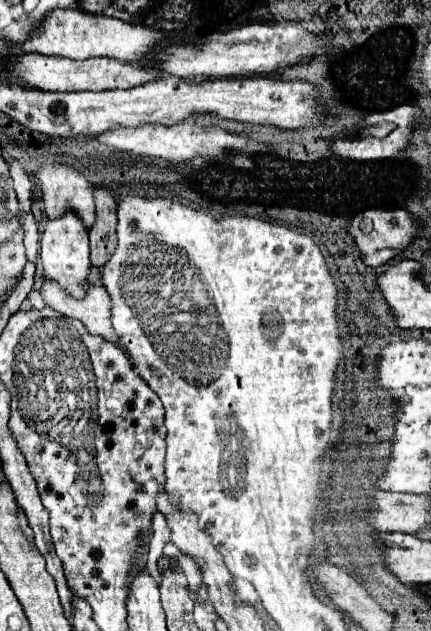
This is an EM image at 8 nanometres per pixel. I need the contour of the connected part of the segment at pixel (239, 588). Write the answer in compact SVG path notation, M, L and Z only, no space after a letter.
M232 579L232 587L234 587L234 591L236 591L236 599L238 601L244 601L244 603L256 603L256 599L258 599L258 595L256 595L256 589L252 587L252 583L248 583L248 581L244 581L244 579Z

